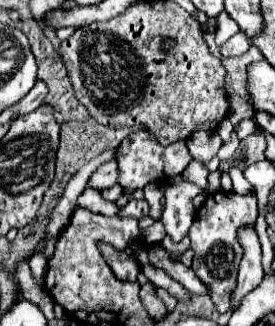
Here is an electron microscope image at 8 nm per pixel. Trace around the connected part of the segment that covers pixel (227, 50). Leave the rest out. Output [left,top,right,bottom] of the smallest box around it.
[221,32,251,56]

